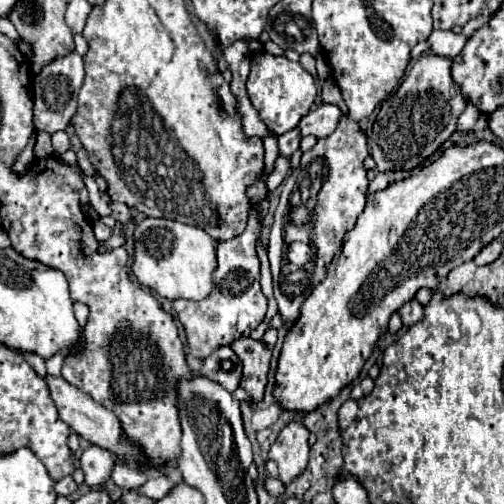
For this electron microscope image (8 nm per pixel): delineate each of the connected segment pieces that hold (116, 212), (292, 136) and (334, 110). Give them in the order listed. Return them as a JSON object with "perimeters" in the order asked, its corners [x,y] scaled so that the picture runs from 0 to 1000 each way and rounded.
{"perimeters":[[[[222,403],[218,415],[222,415],[222,431],[226,431],[230,438],[238,438],[242,446],[250,446],[250,442],[262,438],[258,411],[254,411],[254,407],[246,407],[246,403]]],[[[591,252],[567,260],[563,268],[552,272],[552,292],[556,292],[556,304],[563,312],[575,312],[583,300],[591,300],[591,288],[595,288],[595,260],[591,260]]],[[[635,208],[631,216],[615,220],[599,240],[595,240],[595,260],[599,268],[623,268],[631,276],[659,268],[663,252],[671,252],[671,236],[679,232],[675,216],[667,208]]]]}

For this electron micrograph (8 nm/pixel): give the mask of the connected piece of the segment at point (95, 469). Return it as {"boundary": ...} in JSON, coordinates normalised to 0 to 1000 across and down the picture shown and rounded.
{"boundary":[[[179,883],[175,891],[167,891],[163,907],[159,907],[159,927],[171,942],[171,962],[190,970],[190,966],[202,966],[218,942],[222,942],[222,931],[226,931],[226,903],[194,883]]]}

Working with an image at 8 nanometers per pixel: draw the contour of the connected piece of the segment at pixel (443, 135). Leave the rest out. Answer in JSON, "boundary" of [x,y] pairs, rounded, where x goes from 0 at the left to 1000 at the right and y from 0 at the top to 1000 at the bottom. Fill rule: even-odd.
{"boundary":[[[857,105],[837,109],[794,173],[758,204],[730,276],[734,308],[746,319],[750,339],[829,331],[905,260],[905,236],[917,228],[925,200],[897,161],[893,129],[897,121],[885,113]]]}

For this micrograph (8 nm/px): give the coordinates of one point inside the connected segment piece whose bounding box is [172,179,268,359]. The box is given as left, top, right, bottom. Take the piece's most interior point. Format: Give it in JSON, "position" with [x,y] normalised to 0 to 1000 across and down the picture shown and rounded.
{"position":[468,607]}

